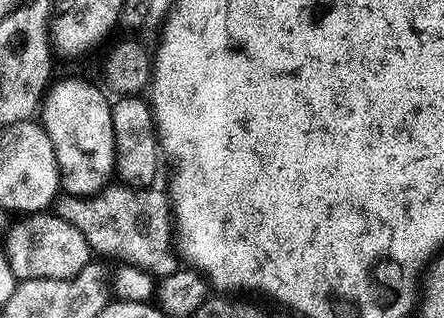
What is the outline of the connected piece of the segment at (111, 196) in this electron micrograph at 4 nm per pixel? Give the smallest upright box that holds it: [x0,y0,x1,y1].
[53,184,181,280]

